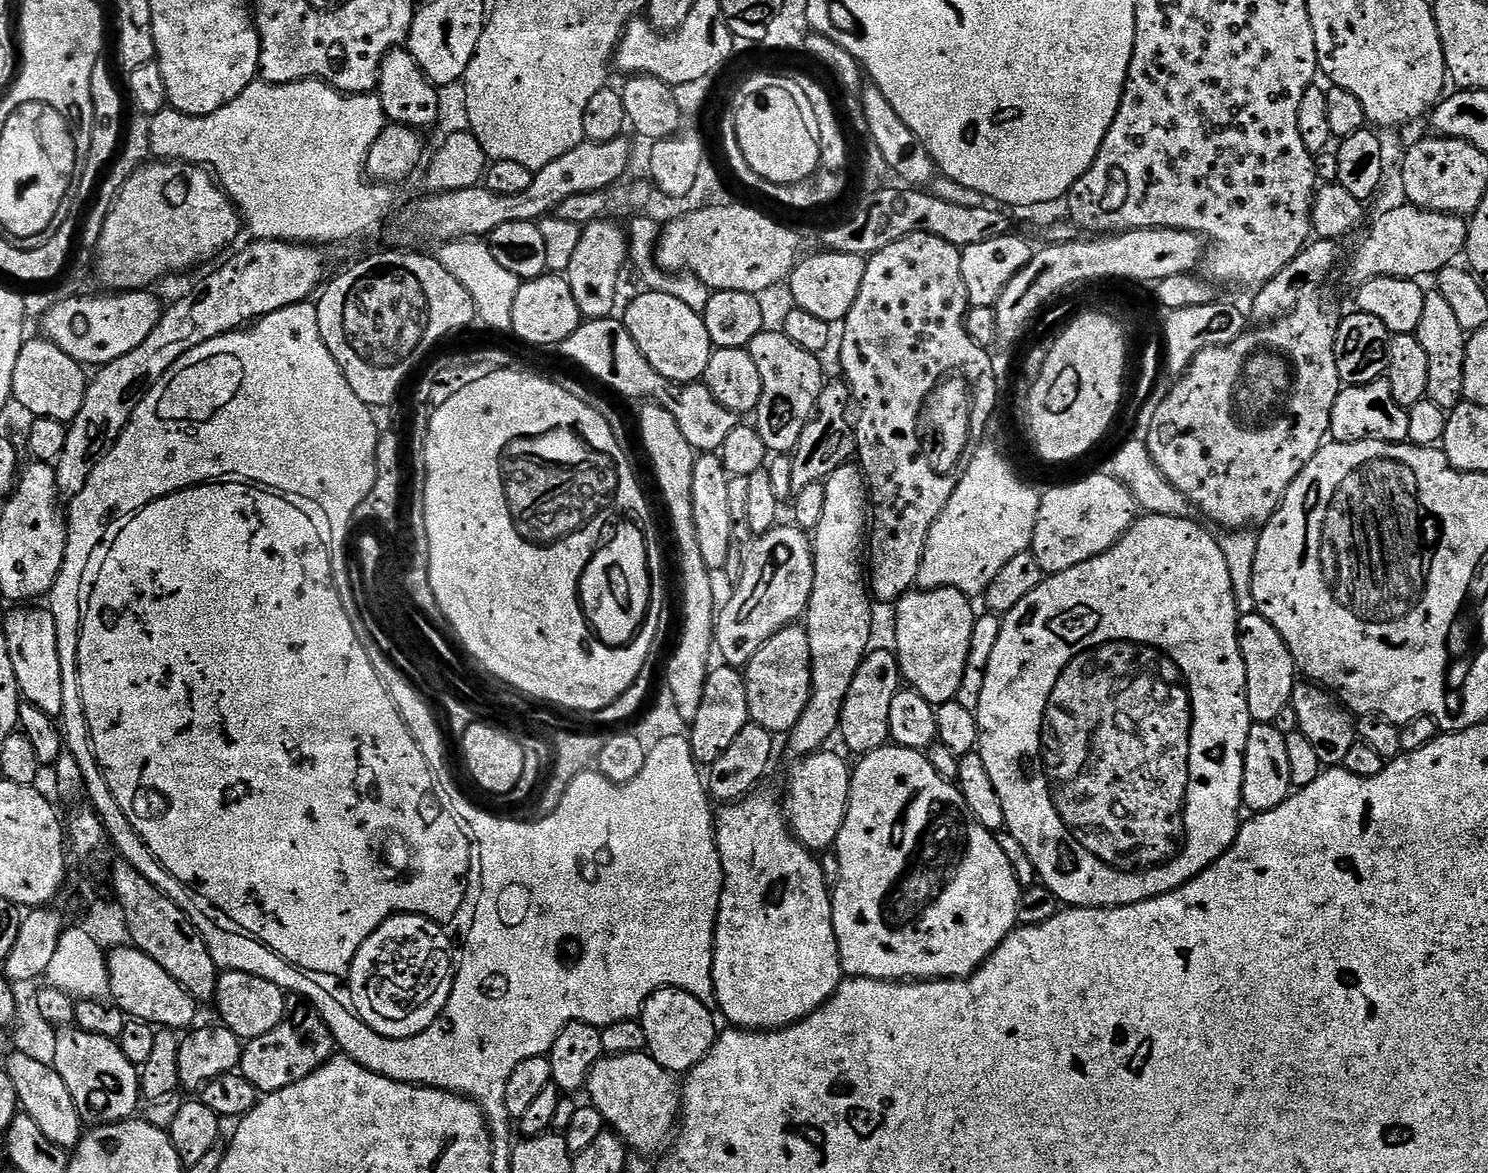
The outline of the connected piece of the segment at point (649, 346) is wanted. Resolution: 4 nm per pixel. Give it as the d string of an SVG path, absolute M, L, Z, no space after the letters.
M641 291L641 296L636 296L628 304L628 309L622 313L624 325L630 330L630 338L642 350L646 362L662 374L662 378L670 378L679 384L694 384L703 381L706 366L710 366L710 358L714 351L714 345L710 334L706 330L706 322L703 315L690 310L685 302L679 301L678 298L670 297L668 294L656 293L652 291Z

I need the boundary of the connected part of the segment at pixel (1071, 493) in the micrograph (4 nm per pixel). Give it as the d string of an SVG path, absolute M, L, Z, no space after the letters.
M1096 472L1085 480L1076 480L1061 488L1052 488L1041 495L1030 551L1034 558L1038 558L1038 566L1042 566L1045 574L1070 570L1074 566L1082 566L1082 562L1090 562L1090 558L1098 558L1098 554L1113 548L1136 523L1138 505L1134 494L1122 482L1118 482L1115 476L1104 472Z

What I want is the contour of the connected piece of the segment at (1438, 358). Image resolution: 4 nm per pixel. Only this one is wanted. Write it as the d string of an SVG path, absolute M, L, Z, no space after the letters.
M1438 290L1425 291L1422 318L1418 321L1414 335L1426 353L1426 366L1430 370L1430 382L1426 382L1426 399L1445 410L1457 408L1464 400L1464 363L1468 341L1454 310Z

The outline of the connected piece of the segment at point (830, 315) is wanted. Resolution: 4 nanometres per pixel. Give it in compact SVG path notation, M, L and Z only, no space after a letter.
M820 250L817 256L807 256L797 263L786 281L786 288L792 291L791 303L830 325L842 322L850 314L850 306L854 306L858 290L862 290L862 274L866 274L865 257L827 250Z

